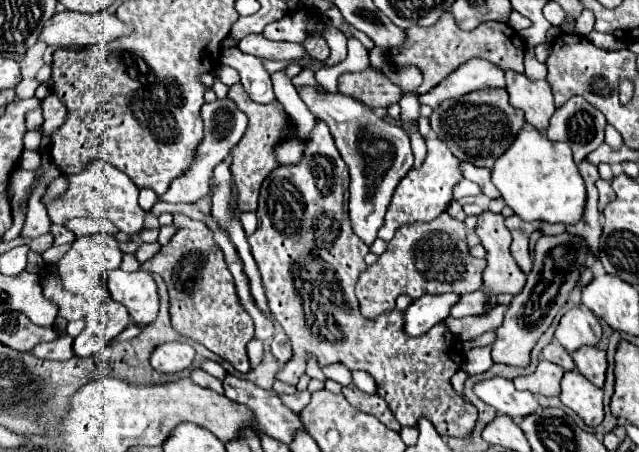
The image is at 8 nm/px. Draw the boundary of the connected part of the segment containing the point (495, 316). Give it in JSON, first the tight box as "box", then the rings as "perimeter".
{"box":[446,304,507,340],"perimeter":[[[498,304],[492,314],[486,314],[486,316],[468,316],[468,318],[448,318],[446,320],[446,326],[450,328],[452,334],[460,336],[462,340],[472,340],[488,330],[496,330],[504,319],[504,314],[507,307]]]}

